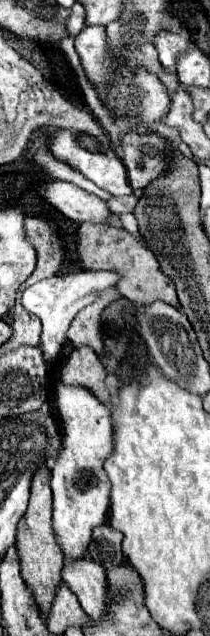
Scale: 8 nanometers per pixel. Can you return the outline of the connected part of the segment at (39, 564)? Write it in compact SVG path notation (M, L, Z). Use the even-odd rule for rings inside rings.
M41 466L31 480L31 498L27 512L17 524L17 554L21 560L21 576L27 582L27 586L33 590L35 600L39 602L39 608L43 612L43 606L51 602L51 590L55 590L55 582L61 582L61 568L63 568L63 550L55 538L51 512L53 512L53 498L51 498L51 470L47 466Z

